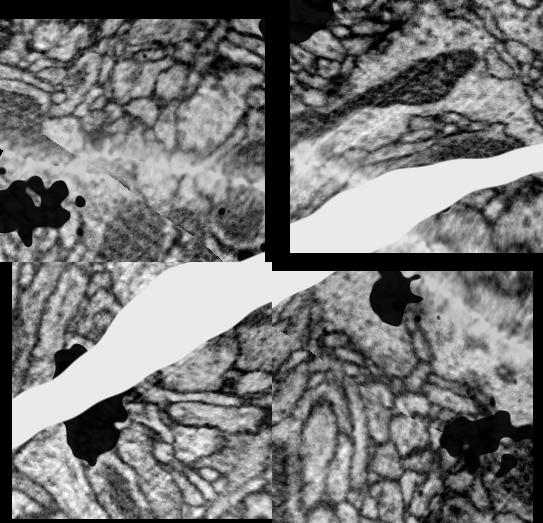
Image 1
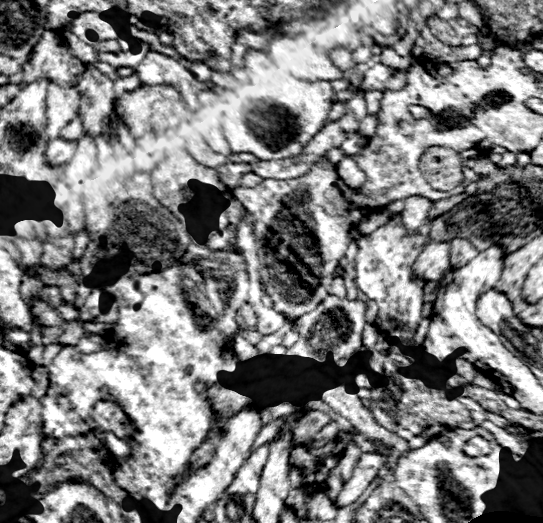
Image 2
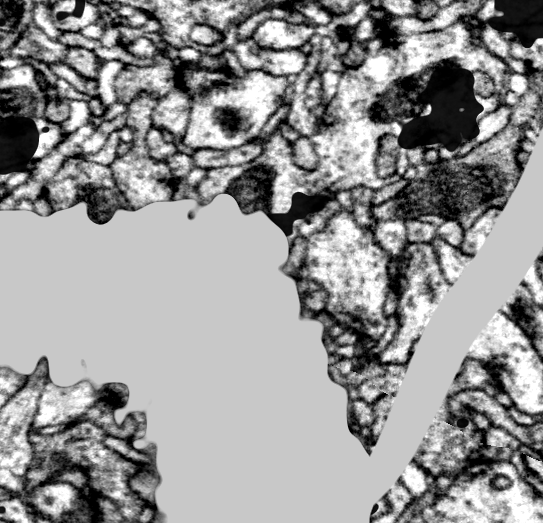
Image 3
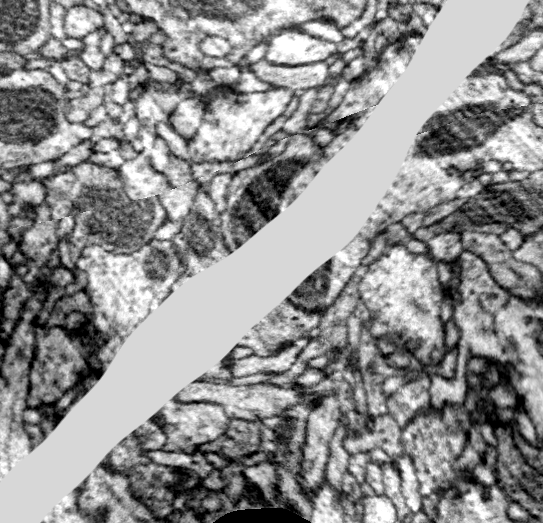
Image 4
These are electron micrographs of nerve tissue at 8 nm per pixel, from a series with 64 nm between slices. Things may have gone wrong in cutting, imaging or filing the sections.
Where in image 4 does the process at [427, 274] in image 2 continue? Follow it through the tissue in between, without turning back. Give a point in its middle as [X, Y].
[442, 246]

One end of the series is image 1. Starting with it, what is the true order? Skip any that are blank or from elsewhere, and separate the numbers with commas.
1, 4, 3, 2

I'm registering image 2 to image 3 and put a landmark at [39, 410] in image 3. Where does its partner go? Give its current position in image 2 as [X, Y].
[47, 409]

